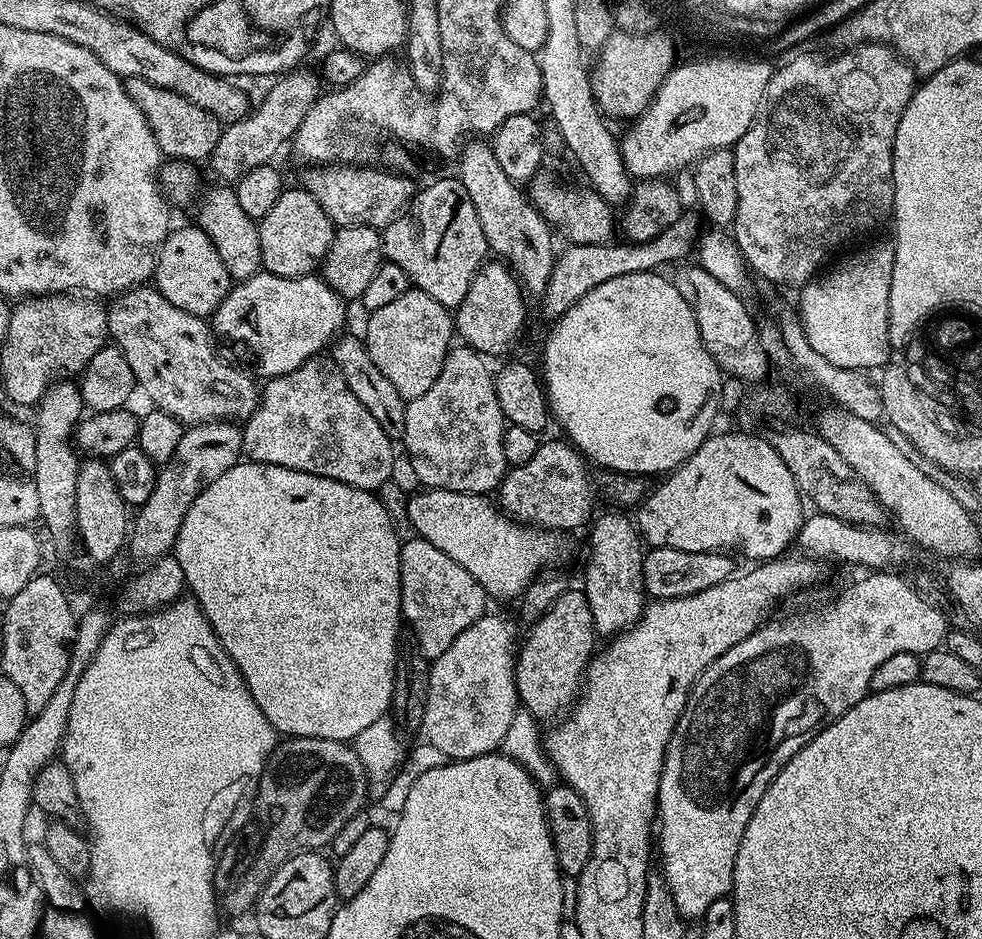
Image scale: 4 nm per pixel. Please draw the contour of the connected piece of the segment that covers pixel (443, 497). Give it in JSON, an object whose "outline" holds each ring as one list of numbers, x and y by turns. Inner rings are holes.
{"outline":[[420,490,420,493,408,504,408,520,419,539,438,546,442,554,447,554,462,566,470,570,472,577,479,582,493,601,515,601,524,595,528,584,545,571,560,556,560,540,555,531,522,524,518,520,505,516,495,499,478,492,455,492,454,490]]}

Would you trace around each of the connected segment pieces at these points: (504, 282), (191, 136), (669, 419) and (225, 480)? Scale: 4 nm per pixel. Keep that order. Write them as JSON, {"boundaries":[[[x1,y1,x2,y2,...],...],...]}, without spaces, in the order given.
{"boundaries":[[[486,262,476,271,466,298,454,310,454,328,465,345,475,348,485,357,504,352,523,330,525,293,516,275,503,262]],[[127,77,124,80,124,89,126,94,130,94,134,106,142,110,165,157,189,162,207,161,211,157,222,131,220,120,214,118,214,114,202,110,202,106,194,106,190,98,182,98,182,94,174,94,174,90,166,90,162,86,154,86,154,82,146,82,146,78]],[[659,271,631,272,622,274,622,278,610,278,610,282,602,282,602,286,594,286,570,310,566,310,551,325,552,333,548,336,548,341,544,344,544,372,542,368,542,383,544,391,548,397,548,407,551,415,558,423,564,427,563,435,567,437,573,448,579,450,593,465,601,464,599,467,613,472,631,472,637,476,651,478,667,474,672,469,686,462,702,442,706,442,708,437,713,435,716,424,716,416,721,415,720,399,722,398,722,382,725,373,710,358,710,350,702,342,702,334,698,322,694,318,694,310,690,310,690,305,682,294,678,294,675,283,664,276,659,276]],[[241,462,234,465,230,470,226,470,226,474,222,474,222,478,214,478,214,482,210,482,210,486,206,486,206,490,202,490,202,494,198,494,198,498,194,498,190,510,186,510,186,514,182,518,182,526,178,530,174,555,177,562,182,566,182,574,184,575,187,591,191,593,196,603,200,605,200,609,204,612,204,617,208,619,214,634,220,640,220,645,223,646,226,654,234,662,236,669,242,674,242,678,246,682,246,686,250,690,258,710,262,710,266,722,270,722,270,726,274,726,277,733,283,734,285,737,305,736,306,738,326,738,327,740,352,742,355,741,358,734,362,734,362,730,366,730,366,726,370,726,370,722,378,722,387,713,384,711,389,711,392,703,394,682,396,681,396,662,398,659,396,640,398,644,402,636,402,613,400,610,400,545,402,540,401,537,396,537,396,528,392,525,392,516,388,513,387,506,376,496,379,495,375,491,346,486,342,482,331,480,330,478,322,478,318,474,306,474,302,470,290,470,286,466]]]}

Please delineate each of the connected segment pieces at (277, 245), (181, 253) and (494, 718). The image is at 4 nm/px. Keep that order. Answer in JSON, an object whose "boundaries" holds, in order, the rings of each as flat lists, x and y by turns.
{"boundaries":[[[299,186,289,187,274,202,270,214,266,214,258,221,260,230,260,241,262,242,262,268,263,271,275,276,310,276,313,275,323,264,326,258,326,250,330,250,334,225,332,219,314,202,314,194,310,194,305,188]],[[198,226,192,228,173,227,156,253,154,287,166,298,166,302,186,310,186,314,211,317,226,298,233,286,233,278,226,270,226,262,218,258,214,242]],[[485,614,458,638,428,669,430,686,420,732,449,761,485,756,501,747,518,707,516,662,512,632,504,620]]]}

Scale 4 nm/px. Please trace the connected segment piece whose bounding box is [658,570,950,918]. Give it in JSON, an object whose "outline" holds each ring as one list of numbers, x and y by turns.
{"outline":[[876,570,865,580,852,584,833,604,820,608,817,612,804,612,801,616,792,616,789,620,780,620,777,624,765,623,754,634,750,634,738,646,730,646,722,658,718,658,698,678,698,682,692,688,690,698,686,702,684,712,672,731,672,737,668,743,668,750,664,753,664,769,660,775,660,795,658,797,658,846,660,842,660,868,666,886,672,895,672,901,677,911,685,918,702,918,706,910,710,910,713,902,725,899,732,891,732,879,734,878,734,862,738,858,738,846,742,842,742,834,754,814,754,806,766,794,770,782,782,770,784,763,802,746,806,746,811,740,827,726,836,721,839,716,846,714,855,706,863,696,870,691,870,678,874,678,874,670,891,658,894,654,906,654,915,652,927,654,937,651,947,641,950,631,950,620,945,609,938,608,917,590,911,579,903,580,900,574,892,570]]}

